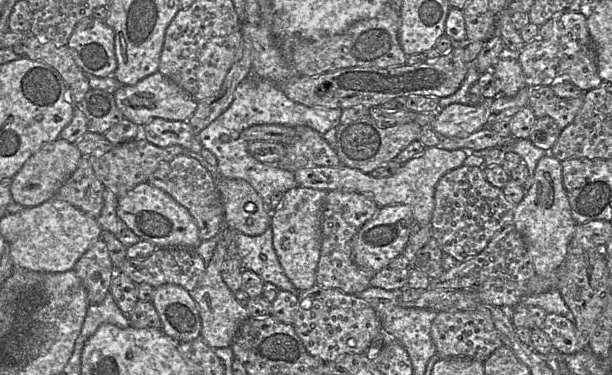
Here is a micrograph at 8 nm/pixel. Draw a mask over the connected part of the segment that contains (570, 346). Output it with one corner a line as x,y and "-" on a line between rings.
548,313
540,328
548,336
554,351
570,355
589,348
588,339
580,334
574,323
566,317

